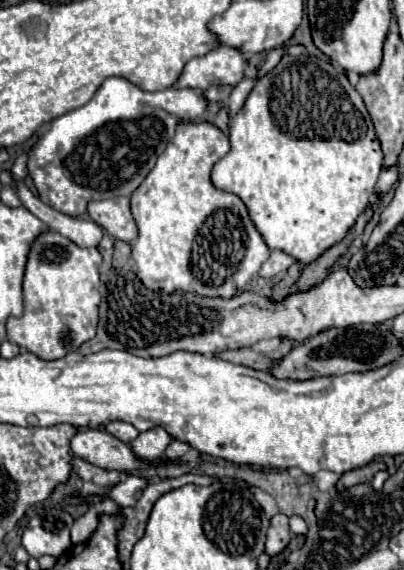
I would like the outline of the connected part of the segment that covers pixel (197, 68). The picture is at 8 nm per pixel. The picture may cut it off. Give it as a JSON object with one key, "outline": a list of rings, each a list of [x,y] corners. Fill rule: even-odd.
{"outline":[[[218,46],[206,56],[190,60],[184,68],[184,74],[174,84],[176,88],[196,88],[206,90],[212,84],[230,84],[236,86],[248,68],[244,54],[232,46]]]}

